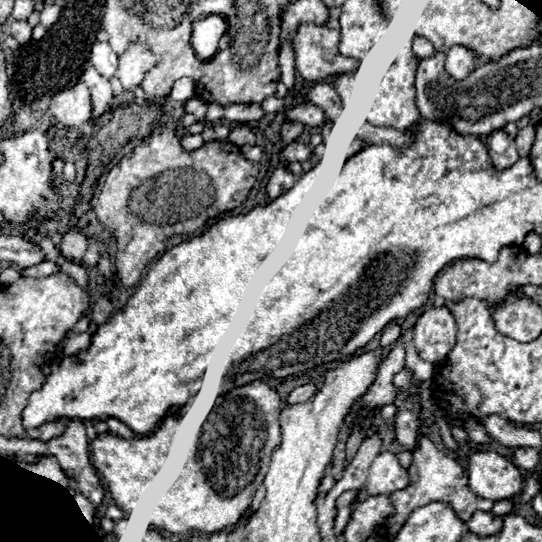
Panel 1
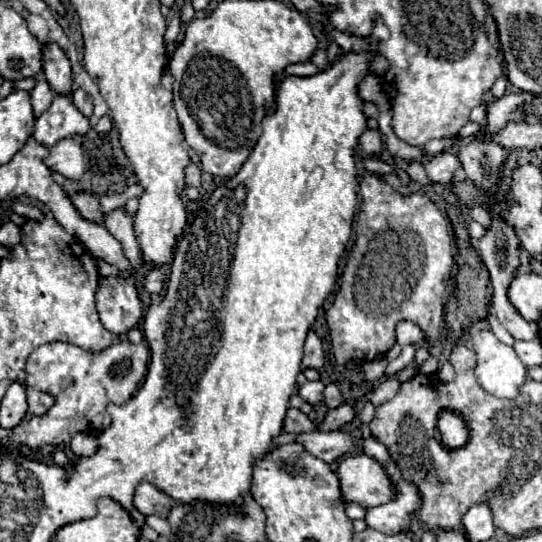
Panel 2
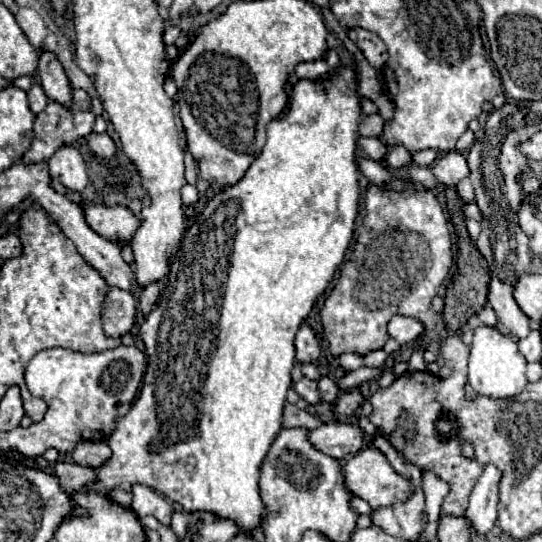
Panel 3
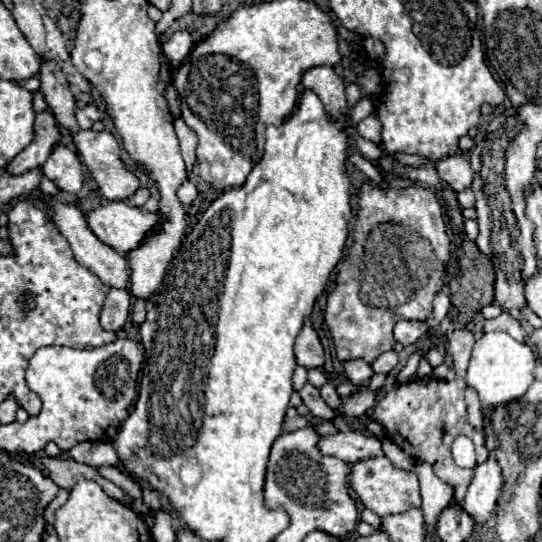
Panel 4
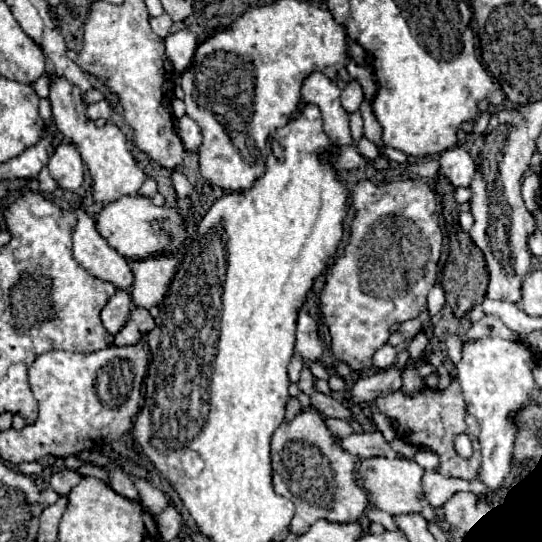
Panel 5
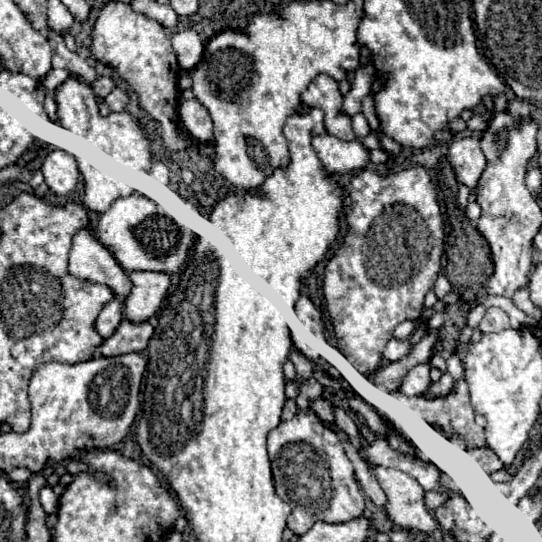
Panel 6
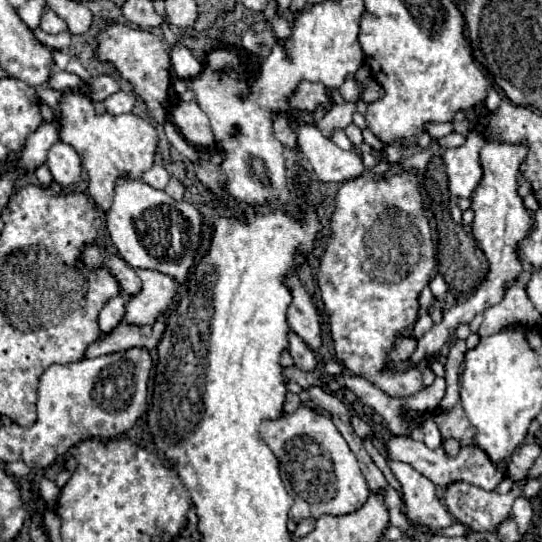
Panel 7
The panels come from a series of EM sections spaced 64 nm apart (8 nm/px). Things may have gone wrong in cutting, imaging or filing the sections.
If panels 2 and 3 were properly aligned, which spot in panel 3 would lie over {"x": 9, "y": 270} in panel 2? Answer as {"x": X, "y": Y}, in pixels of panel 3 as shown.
{"x": 11, "y": 281}

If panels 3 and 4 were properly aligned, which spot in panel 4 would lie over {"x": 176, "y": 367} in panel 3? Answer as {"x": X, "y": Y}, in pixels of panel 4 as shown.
{"x": 172, "y": 366}

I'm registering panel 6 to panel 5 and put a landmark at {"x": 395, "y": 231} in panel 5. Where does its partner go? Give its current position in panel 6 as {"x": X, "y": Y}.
{"x": 401, "y": 224}

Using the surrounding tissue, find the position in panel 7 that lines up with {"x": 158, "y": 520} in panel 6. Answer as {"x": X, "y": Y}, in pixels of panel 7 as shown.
{"x": 163, "y": 514}

